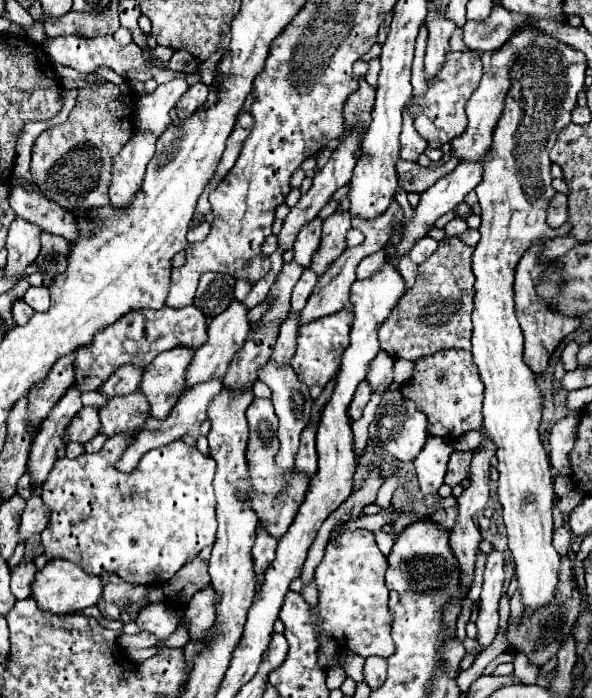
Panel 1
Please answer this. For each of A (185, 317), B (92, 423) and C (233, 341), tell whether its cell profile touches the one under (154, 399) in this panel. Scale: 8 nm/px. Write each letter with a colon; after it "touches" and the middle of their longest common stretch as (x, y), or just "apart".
A: touches (168, 350)
B: apart
C: touches (186, 367)

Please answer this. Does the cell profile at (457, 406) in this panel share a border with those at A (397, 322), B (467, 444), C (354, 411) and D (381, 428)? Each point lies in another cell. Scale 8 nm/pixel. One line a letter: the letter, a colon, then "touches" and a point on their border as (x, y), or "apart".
A: touches (443, 349)
B: touches (465, 433)
C: apart
D: touches (417, 408)

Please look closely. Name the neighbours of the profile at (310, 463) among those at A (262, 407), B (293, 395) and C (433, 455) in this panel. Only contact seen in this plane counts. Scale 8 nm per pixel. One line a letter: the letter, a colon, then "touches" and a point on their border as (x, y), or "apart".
A: touches (301, 471)
B: touches (299, 444)
C: apart

